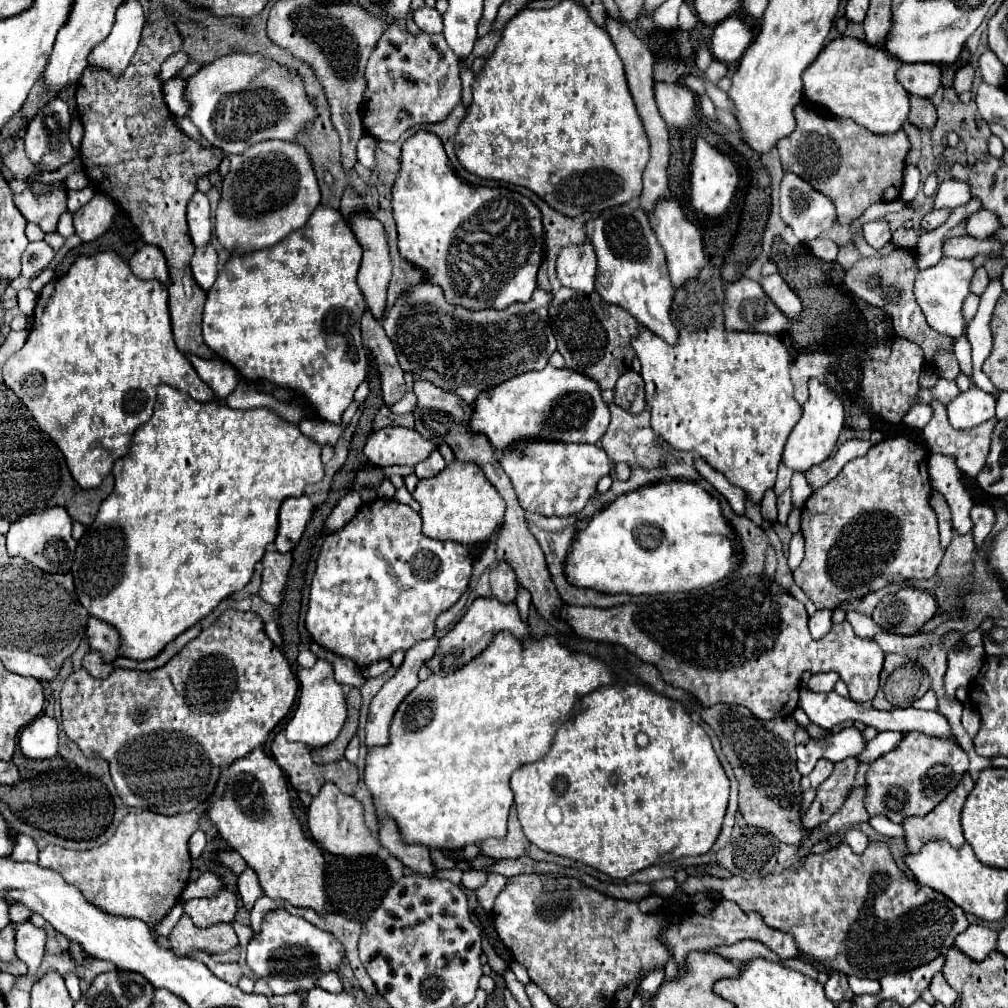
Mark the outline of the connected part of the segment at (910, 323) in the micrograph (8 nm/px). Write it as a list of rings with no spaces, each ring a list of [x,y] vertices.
[[[894,248],[892,254],[888,256],[870,256],[870,258],[860,258],[848,272],[844,278],[844,284],[850,292],[854,292],[858,298],[866,300],[872,306],[878,306],[882,310],[886,310],[892,320],[894,320],[894,332],[900,338],[908,338],[916,344],[920,344],[920,348],[924,350],[926,362],[930,364],[936,350],[944,348],[950,350],[952,348],[952,338],[932,330],[914,298],[914,280],[918,274],[918,266],[916,266],[916,254],[908,248]]]

